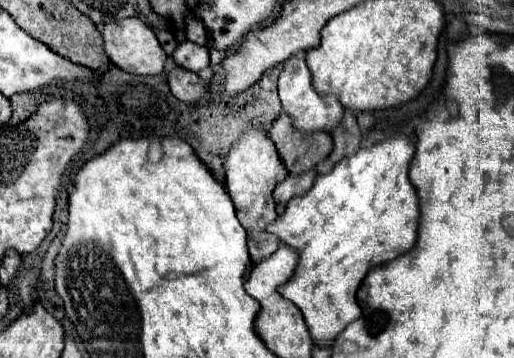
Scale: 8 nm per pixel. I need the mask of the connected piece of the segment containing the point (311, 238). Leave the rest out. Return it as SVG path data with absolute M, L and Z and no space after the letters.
M401 132L399 136L387 138L373 146L361 146L353 156L337 162L331 172L319 174L311 190L305 196L293 198L287 204L283 216L269 224L267 232L275 234L283 244L295 248L299 254L297 268L293 276L285 282L285 286L279 286L279 294L291 300L301 310L315 342L335 340L349 322L361 316L355 294L369 268L385 264L397 258L401 252L413 248L419 222L419 200L407 176L413 152L415 142L409 132Z

